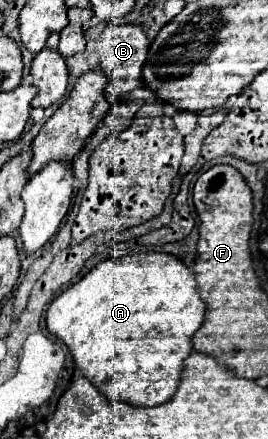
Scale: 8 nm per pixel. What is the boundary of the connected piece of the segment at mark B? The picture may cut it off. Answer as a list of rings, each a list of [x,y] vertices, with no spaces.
[[[110,23],[98,43],[102,69],[108,75],[108,89],[114,95],[124,95],[136,87],[142,87],[142,65],[148,55],[150,41],[140,23]]]

